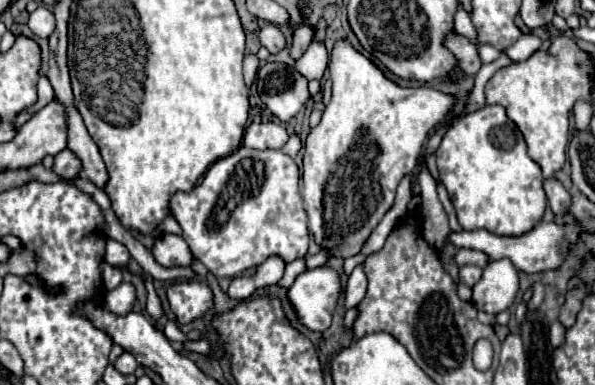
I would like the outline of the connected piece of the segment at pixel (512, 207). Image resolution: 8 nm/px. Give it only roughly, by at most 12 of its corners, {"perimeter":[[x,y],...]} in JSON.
{"perimeter":[[501,105],[453,123],[437,155],[459,225],[517,237],[547,207]]}

